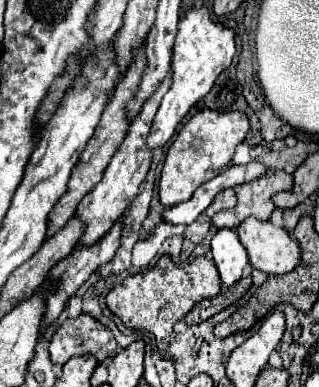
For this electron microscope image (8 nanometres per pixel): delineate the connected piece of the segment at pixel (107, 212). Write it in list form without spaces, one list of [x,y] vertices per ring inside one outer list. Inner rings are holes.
[[[172,69],[164,77],[164,81],[156,87],[154,95],[144,101],[140,113],[130,123],[130,131],[128,131],[124,143],[114,153],[114,157],[112,157],[108,169],[104,171],[102,179],[98,181],[98,185],[80,201],[76,217],[80,217],[82,221],[86,221],[88,227],[86,227],[86,231],[84,231],[84,235],[82,235],[82,239],[80,239],[78,245],[96,243],[98,237],[106,235],[110,231],[110,227],[120,219],[120,215],[130,207],[130,203],[134,201],[134,197],[140,193],[140,185],[142,185],[142,181],[144,181],[144,177],[146,177],[146,173],[150,169],[150,163],[152,163],[152,149],[146,147],[146,137],[148,137],[150,125],[152,125],[152,119],[154,119],[154,115],[158,111],[158,105],[160,105],[160,101],[166,95],[166,91],[168,91],[170,85],[172,85]]]

